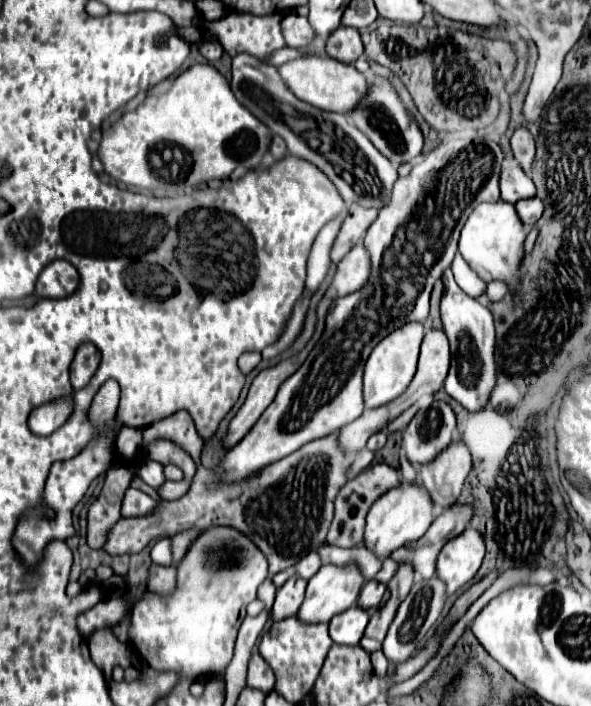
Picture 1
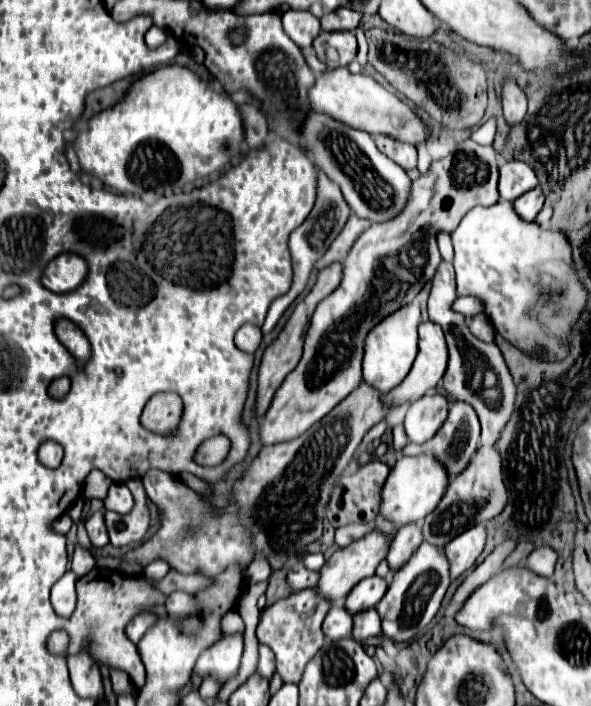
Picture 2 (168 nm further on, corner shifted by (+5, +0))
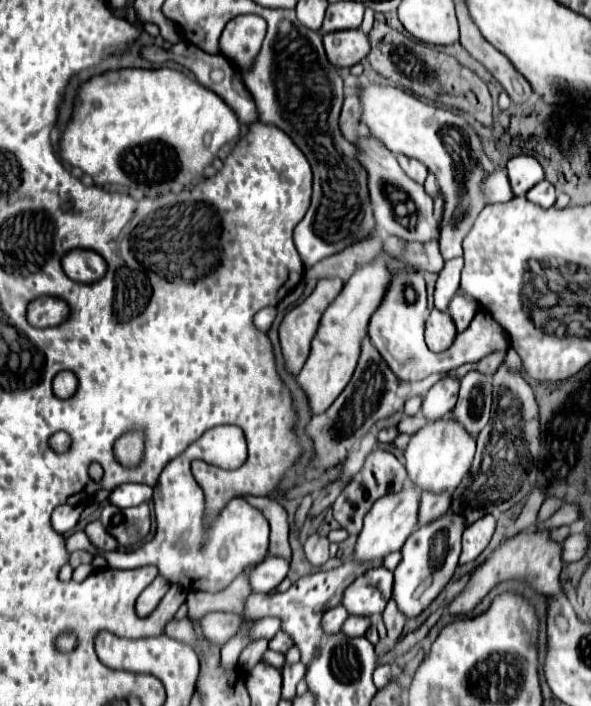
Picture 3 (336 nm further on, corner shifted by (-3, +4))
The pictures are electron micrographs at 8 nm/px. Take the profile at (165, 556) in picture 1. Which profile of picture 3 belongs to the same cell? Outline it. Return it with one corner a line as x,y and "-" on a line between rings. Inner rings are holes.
157,576
151,582
151,586
137,598
137,614
147,616
151,610
155,610
155,606
159,604
159,600
165,596
167,590
169,590
169,580
163,576

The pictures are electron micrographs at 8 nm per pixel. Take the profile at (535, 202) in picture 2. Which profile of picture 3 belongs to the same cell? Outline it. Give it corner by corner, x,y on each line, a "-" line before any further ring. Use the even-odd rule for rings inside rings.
541,180
531,192
527,192
527,200
541,206
541,208
551,208
555,204
555,188
551,182

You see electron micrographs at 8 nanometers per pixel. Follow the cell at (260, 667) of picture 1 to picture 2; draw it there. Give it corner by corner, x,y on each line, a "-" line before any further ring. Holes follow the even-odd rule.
259,646
259,666
257,666
257,672
263,676
263,678
271,678
273,672
275,672
275,656
273,652
267,648
267,646

